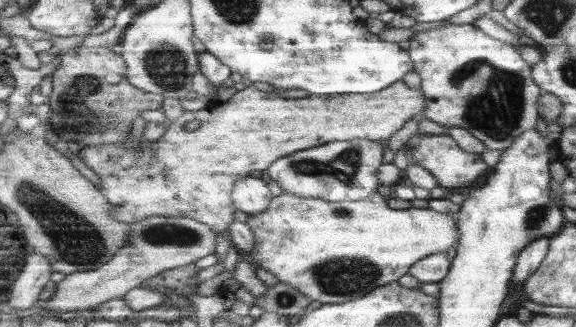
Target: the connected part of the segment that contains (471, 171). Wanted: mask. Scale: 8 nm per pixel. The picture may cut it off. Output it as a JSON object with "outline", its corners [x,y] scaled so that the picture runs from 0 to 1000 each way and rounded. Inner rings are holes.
{"outline":[[[724,404],[698,446],[698,456],[708,495],[720,492],[724,508],[734,511],[734,520],[755,544],[760,572],[774,575],[774,581],[814,572],[818,557],[840,529],[847,529],[849,520],[833,471],[811,468],[797,456],[776,407],[741,413]]]}

